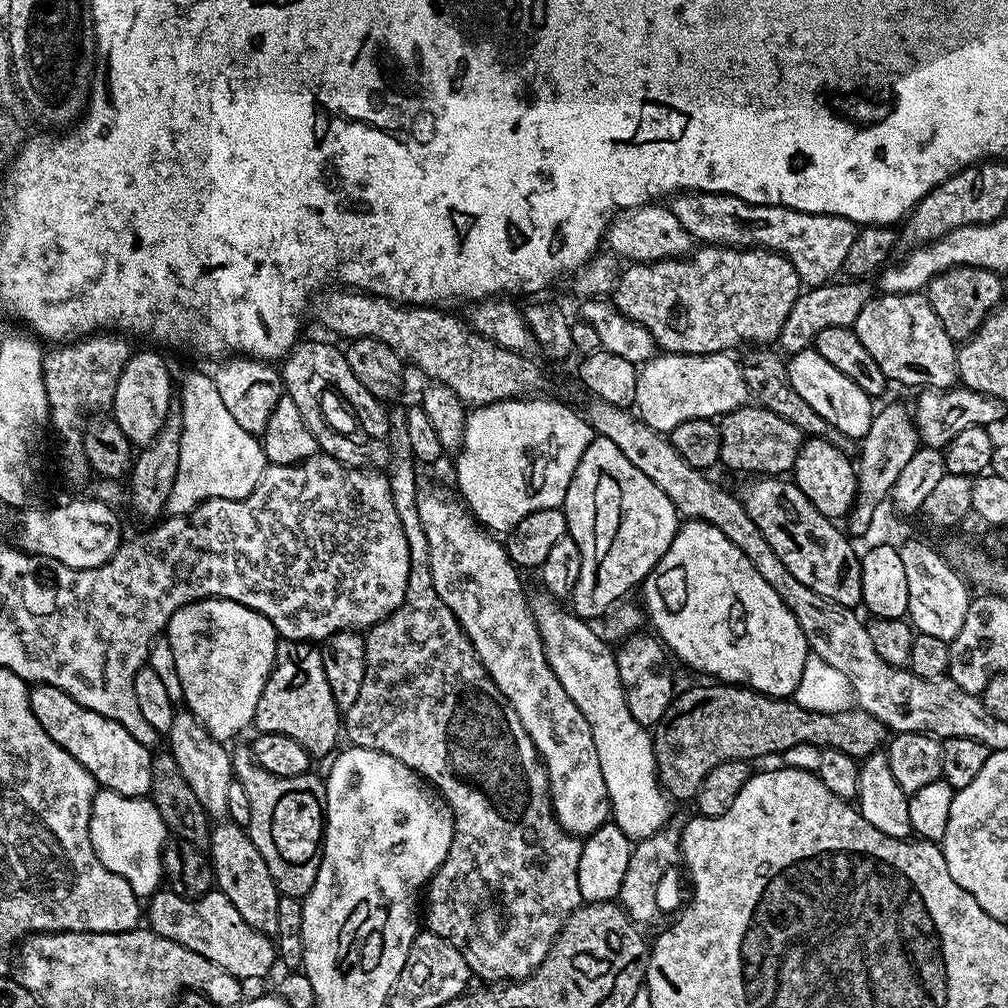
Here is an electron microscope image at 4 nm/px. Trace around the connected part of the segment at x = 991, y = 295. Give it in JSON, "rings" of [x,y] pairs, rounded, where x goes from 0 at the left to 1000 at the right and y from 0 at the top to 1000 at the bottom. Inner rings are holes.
{"rings":[[[954,264],[931,272],[931,276],[921,281],[921,299],[942,336],[946,339],[961,337],[974,323],[976,316],[997,301],[996,282],[992,278],[995,278],[993,271],[966,264]]]}

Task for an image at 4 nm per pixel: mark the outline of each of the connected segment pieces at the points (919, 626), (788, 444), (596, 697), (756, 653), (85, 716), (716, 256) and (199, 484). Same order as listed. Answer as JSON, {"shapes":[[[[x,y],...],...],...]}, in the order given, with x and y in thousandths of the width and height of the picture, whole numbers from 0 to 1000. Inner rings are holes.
{"shapes":[[[[901,536],[892,541],[895,550],[895,562],[899,564],[899,585],[901,586],[901,611],[903,618],[912,629],[924,629],[926,633],[935,633],[941,637],[954,625],[954,619],[958,617],[958,605],[962,594],[961,580],[957,578],[951,567],[940,560],[932,547],[925,545],[923,541],[916,540],[913,536]]],[[[743,399],[736,405],[729,405],[727,409],[721,409],[720,412],[713,414],[712,420],[714,423],[714,460],[717,461],[717,463],[722,463],[726,468],[750,468],[746,470],[753,470],[758,474],[774,474],[779,470],[785,469],[788,458],[792,454],[794,441],[797,440],[800,436],[798,430],[792,427],[792,423],[788,423],[788,419],[780,419],[780,415],[776,415],[772,411],[768,411],[768,407],[755,405],[754,402],[749,399]]],[[[543,590],[528,591],[526,602],[528,612],[534,621],[536,636],[540,642],[542,653],[554,673],[558,677],[558,685],[565,688],[565,696],[577,704],[581,716],[585,716],[585,724],[589,732],[589,744],[593,748],[593,760],[597,760],[597,772],[601,776],[605,810],[611,818],[621,827],[624,833],[630,835],[645,831],[653,822],[664,816],[668,799],[665,791],[655,778],[655,769],[651,763],[651,749],[647,739],[648,727],[638,718],[634,718],[625,708],[625,700],[621,698],[621,688],[617,681],[617,673],[613,669],[613,657],[606,638],[599,635],[596,628],[582,615],[576,615],[566,606],[552,601],[553,596]]],[[[683,516],[676,519],[671,526],[671,533],[665,546],[661,546],[661,550],[657,550],[657,554],[651,559],[650,565],[639,574],[637,586],[639,586],[637,603],[645,619],[647,615],[648,621],[651,622],[650,630],[672,656],[675,654],[677,658],[684,659],[688,666],[699,667],[702,670],[699,672],[709,673],[720,679],[741,681],[749,687],[775,692],[785,691],[789,688],[792,677],[796,677],[796,665],[804,650],[802,634],[796,629],[796,621],[792,621],[792,617],[788,613],[788,609],[784,609],[780,597],[776,597],[776,593],[772,593],[768,581],[764,581],[764,577],[760,577],[760,573],[756,573],[756,569],[752,569],[752,565],[748,565],[744,554],[740,554],[740,550],[736,546],[732,546],[732,542],[728,542],[728,538],[724,538],[724,534],[720,534],[720,530],[716,530],[716,526],[712,526],[707,520],[702,520],[699,516]]],[[[49,679],[35,680],[29,686],[28,695],[42,724],[46,724],[46,728],[50,728],[62,744],[69,747],[100,783],[140,792],[150,787],[152,747],[121,720],[117,720],[117,716],[73,696],[73,692]]],[[[694,244],[689,247],[682,256],[672,256],[670,258],[651,258],[648,262],[624,261],[615,271],[615,277],[611,280],[611,285],[605,291],[605,301],[621,315],[629,315],[633,323],[641,323],[649,335],[652,346],[659,351],[674,351],[676,353],[703,353],[709,349],[725,350],[725,345],[730,345],[733,341],[746,341],[745,343],[762,343],[773,338],[774,328],[780,319],[780,312],[784,312],[784,304],[794,295],[796,283],[792,268],[778,254],[772,250],[764,250],[761,246],[720,246],[717,244]]],[[[205,368],[190,369],[184,375],[183,382],[177,385],[177,400],[181,411],[177,470],[169,486],[166,507],[184,512],[201,496],[239,496],[247,492],[264,463],[261,439],[232,419]]]]}

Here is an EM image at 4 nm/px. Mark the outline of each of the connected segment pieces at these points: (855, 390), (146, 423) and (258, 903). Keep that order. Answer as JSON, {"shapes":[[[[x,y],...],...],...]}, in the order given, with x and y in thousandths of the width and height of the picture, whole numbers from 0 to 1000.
{"shapes":[[[[803,343],[795,349],[785,350],[781,363],[784,383],[788,383],[804,407],[812,407],[812,411],[815,411],[815,415],[819,415],[819,419],[825,420],[835,431],[846,435],[855,435],[860,431],[867,412],[866,394],[861,393],[846,377],[839,375],[835,367],[823,363],[823,359],[819,359],[819,355],[815,355],[809,344]]],[[[136,348],[127,356],[117,375],[109,412],[117,419],[121,431],[125,431],[132,442],[142,442],[151,438],[153,431],[157,431],[167,404],[173,399],[172,395],[173,381],[171,385],[171,373],[167,370],[162,355],[155,349]]],[[[222,812],[211,816],[208,821],[208,836],[204,842],[210,858],[213,880],[240,907],[244,919],[252,919],[252,923],[261,925],[270,931],[276,919],[276,895],[280,886],[274,881],[272,871],[268,871],[268,863],[264,863],[264,855],[260,855],[260,847],[256,847],[256,839],[246,829],[239,818]]]]}

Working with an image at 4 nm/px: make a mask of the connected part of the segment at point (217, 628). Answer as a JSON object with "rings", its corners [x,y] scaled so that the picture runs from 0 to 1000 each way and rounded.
{"rings":[[[193,595],[178,603],[169,613],[165,624],[169,645],[173,645],[173,661],[177,661],[177,677],[183,689],[181,698],[200,716],[200,720],[213,734],[226,736],[242,721],[254,713],[256,692],[270,667],[276,632],[273,621],[263,611],[231,595]]]}

